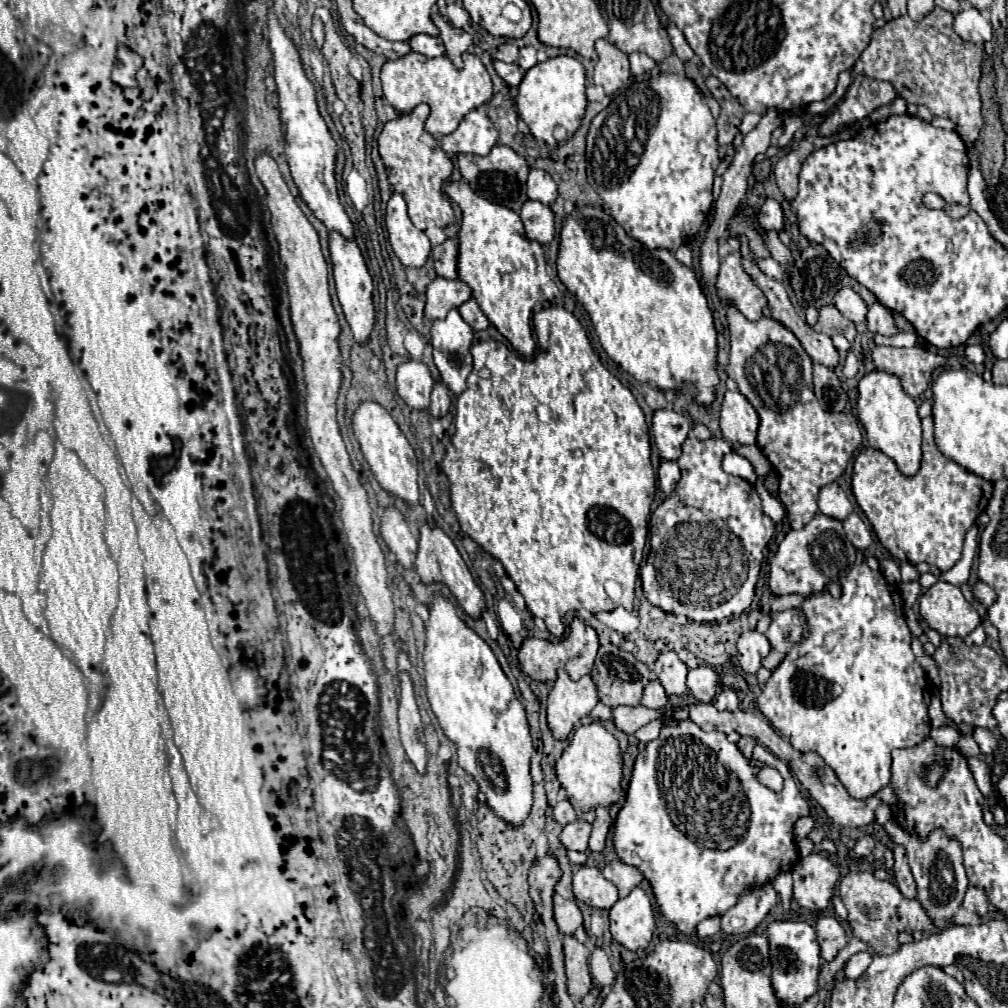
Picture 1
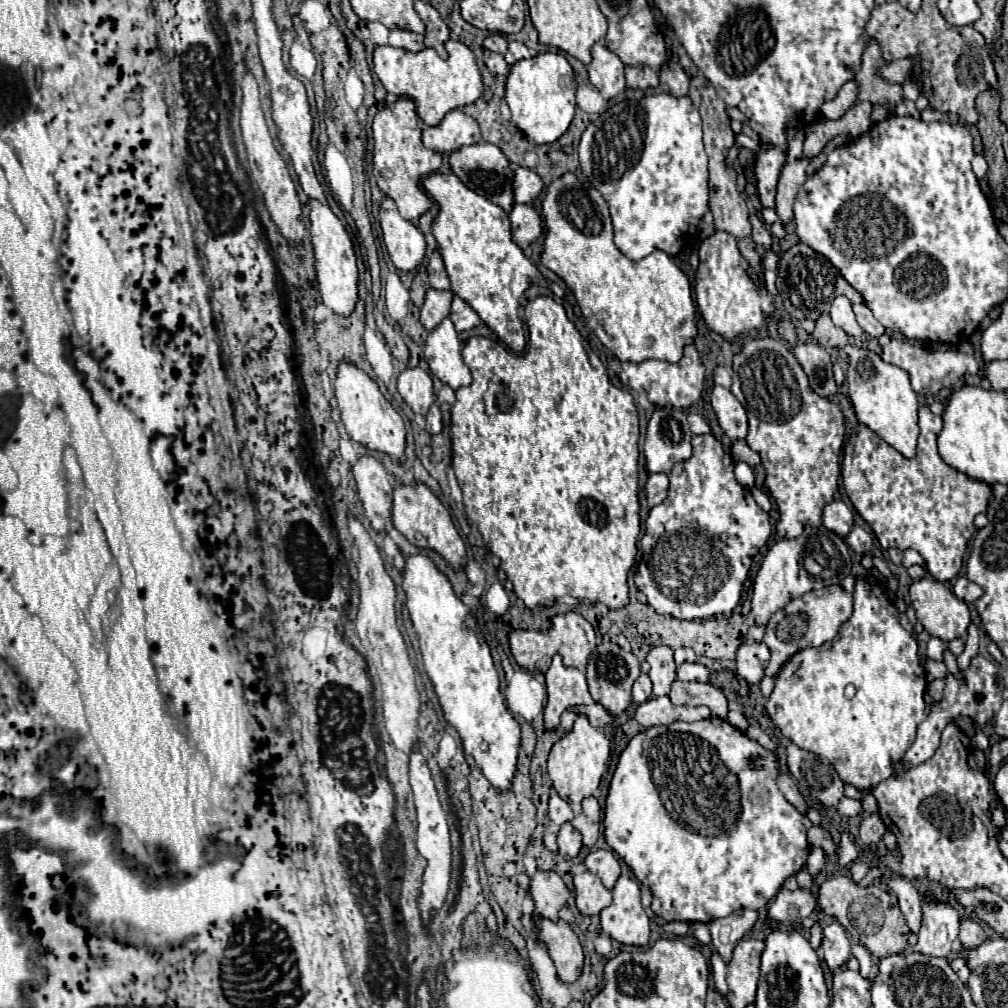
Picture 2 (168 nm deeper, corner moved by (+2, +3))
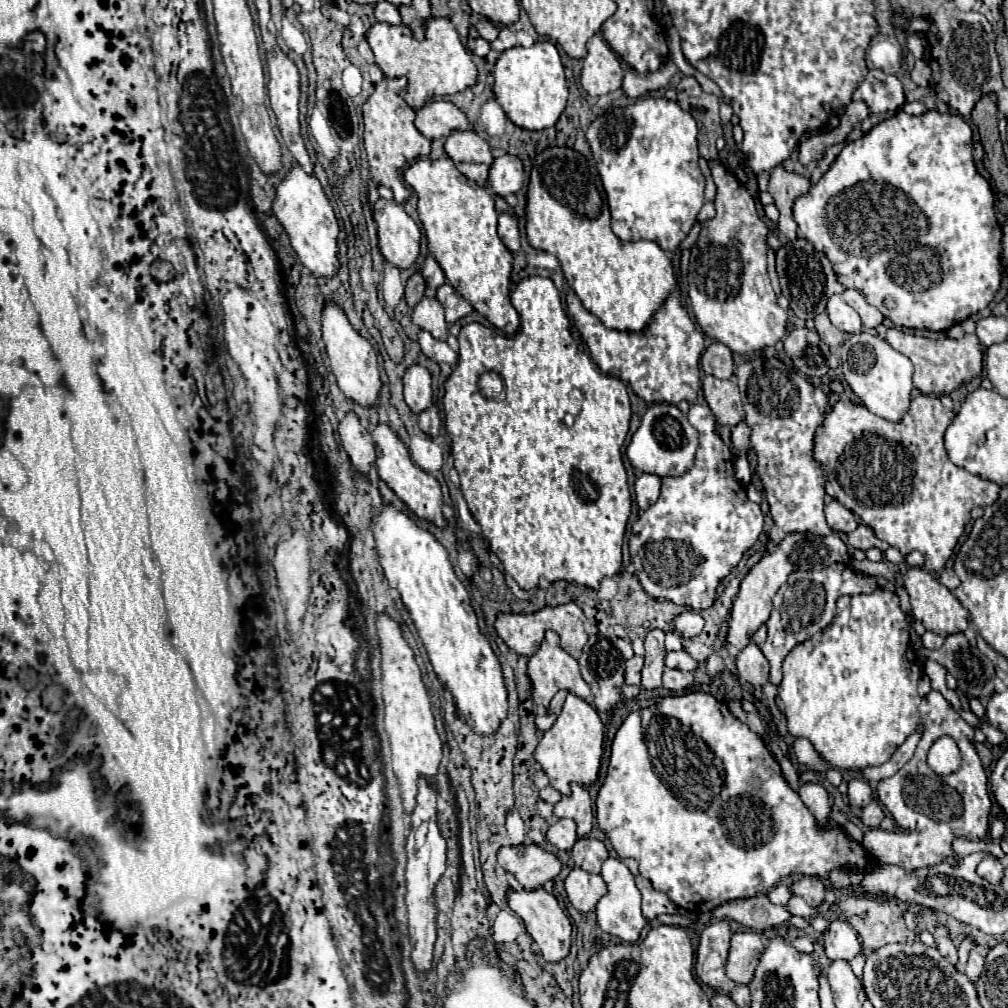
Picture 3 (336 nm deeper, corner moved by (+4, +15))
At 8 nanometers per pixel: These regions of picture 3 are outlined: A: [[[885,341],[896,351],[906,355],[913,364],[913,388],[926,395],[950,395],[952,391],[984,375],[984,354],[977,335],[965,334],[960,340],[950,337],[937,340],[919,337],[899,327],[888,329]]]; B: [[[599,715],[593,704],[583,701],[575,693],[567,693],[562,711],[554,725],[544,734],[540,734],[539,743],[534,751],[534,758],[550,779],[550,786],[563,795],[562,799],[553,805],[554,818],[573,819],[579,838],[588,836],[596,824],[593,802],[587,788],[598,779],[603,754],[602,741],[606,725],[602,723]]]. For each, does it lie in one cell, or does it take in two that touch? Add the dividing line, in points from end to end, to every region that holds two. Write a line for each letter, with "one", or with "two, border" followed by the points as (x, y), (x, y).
A: one
B: two, border (586, 788), (578, 782), (573, 782), (570, 785), (570, 791), (563, 796)

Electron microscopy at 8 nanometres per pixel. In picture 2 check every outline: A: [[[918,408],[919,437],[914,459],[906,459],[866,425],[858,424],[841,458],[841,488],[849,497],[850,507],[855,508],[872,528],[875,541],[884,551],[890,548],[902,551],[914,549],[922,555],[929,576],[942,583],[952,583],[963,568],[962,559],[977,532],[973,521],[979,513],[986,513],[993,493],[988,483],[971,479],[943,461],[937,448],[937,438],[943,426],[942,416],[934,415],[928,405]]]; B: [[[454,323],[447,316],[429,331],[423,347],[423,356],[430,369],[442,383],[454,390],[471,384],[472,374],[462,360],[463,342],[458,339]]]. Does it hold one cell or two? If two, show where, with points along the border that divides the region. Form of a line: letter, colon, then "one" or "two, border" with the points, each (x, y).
A: one
B: one

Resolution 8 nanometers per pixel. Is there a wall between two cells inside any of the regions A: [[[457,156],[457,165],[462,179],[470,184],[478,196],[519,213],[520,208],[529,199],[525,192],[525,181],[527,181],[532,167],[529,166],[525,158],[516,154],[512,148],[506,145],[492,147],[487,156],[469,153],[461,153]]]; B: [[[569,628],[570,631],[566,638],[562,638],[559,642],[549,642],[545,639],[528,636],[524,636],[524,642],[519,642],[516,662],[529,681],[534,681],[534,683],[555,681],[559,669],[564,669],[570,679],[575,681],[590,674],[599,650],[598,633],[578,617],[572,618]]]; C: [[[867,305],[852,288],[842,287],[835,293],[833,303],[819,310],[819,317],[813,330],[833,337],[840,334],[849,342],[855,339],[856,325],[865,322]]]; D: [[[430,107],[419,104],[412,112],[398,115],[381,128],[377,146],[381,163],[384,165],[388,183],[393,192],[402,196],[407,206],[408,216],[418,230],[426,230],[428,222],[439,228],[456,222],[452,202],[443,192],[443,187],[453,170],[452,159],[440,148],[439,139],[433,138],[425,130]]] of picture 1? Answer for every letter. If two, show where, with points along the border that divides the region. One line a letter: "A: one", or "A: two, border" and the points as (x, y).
A: one
B: one
C: two, border (833, 303), (836, 309), (855, 325)
D: one

